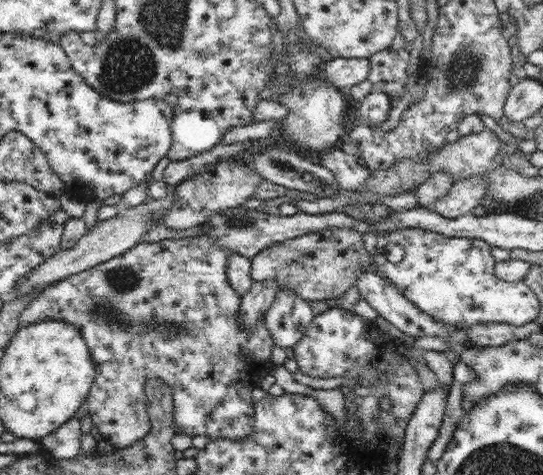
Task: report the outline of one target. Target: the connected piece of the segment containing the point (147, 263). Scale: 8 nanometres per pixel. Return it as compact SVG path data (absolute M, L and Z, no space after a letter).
M186 237L179 240L152 242L152 244L137 243L133 248L126 250L126 252L121 253L119 256L114 256L110 260L97 264L88 270L70 275L50 286L44 287L40 293L36 294L36 297L32 298L26 304L24 310L16 318L19 328L44 321L60 321L78 328L80 336L88 344L88 351L91 354L90 360L93 364L94 371L96 371L89 394L85 399L85 403L88 406L88 413L93 420L93 424L96 424L99 428L99 433L114 447L126 447L129 444L134 444L136 440L140 440L150 430L148 415L146 415L146 410L144 410L143 394L144 380L148 376L161 376L172 387L174 399L173 427L177 433L186 434L192 438L194 436L207 436L210 441L226 439L234 443L243 443L255 431L255 414L258 410L258 404L254 403L252 390L254 388L260 388L262 386L262 380L274 370L272 357L273 348L276 344L268 328L265 312L258 320L254 320L254 324L245 324L243 318L241 318L242 294L228 280L226 272L228 254L228 250L217 248L213 242L209 242L205 238Z

